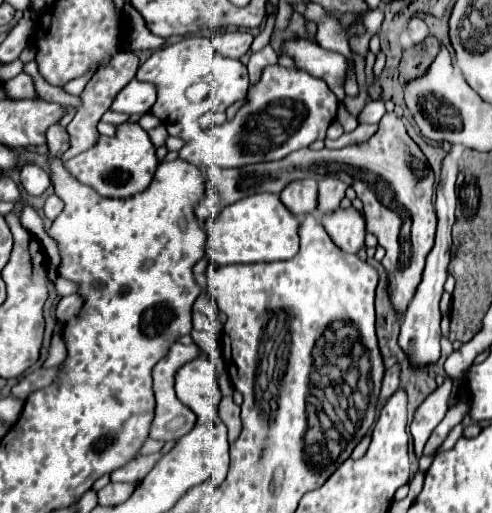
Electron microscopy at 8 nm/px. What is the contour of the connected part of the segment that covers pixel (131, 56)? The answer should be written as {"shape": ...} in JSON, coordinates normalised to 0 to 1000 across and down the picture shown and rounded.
{"shape":[[[244,99],[244,107],[236,107],[215,131],[199,135],[199,138],[187,146],[187,154],[179,158],[175,173],[171,173],[167,185],[163,185],[163,189],[167,189],[167,212],[150,224],[150,232],[146,232],[142,244],[134,248],[138,259],[142,259],[142,283],[146,283],[146,287],[126,302],[130,314],[138,314],[138,310],[146,310],[146,306],[163,302],[167,294],[179,294],[179,290],[187,290],[187,287],[195,283],[195,271],[203,267],[199,255],[195,255],[195,244],[199,244],[203,228],[224,212],[224,205],[228,205],[228,197],[236,193],[236,185],[276,150],[280,131],[285,131],[285,119],[280,119],[276,103],[268,103],[268,99]]]}

